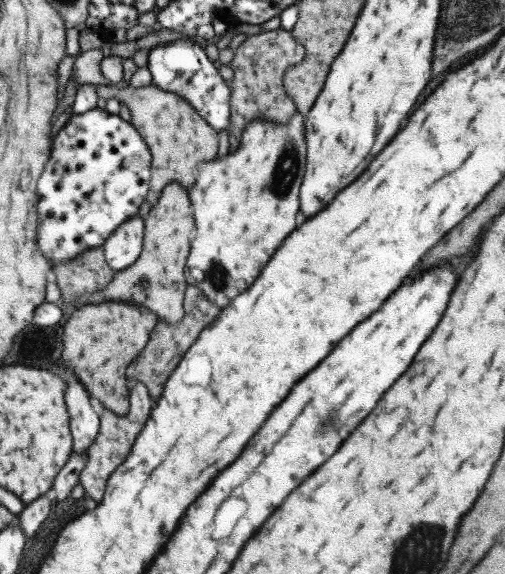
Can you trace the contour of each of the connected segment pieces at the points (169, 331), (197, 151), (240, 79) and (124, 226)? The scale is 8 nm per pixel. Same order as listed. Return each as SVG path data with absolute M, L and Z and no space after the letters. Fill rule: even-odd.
M189 284L186 285L184 290L182 309L184 313L178 323L172 325L171 323L167 324L165 321L157 320L152 332L149 333L149 340L147 340L145 348L139 352L139 356L132 360L133 364L129 363L125 370L127 381L141 381L153 401L159 398L164 382L167 380L169 373L177 367L179 359L184 356L191 344L195 342L197 335L220 311L220 308L213 304L213 301L207 300L200 288Z
M149 83L141 88L133 88L128 84L124 88L117 88L113 85L96 85L96 96L99 98L116 98L118 102L122 102L130 114L130 123L133 128L140 134L141 139L145 142L150 152L150 179L149 190L147 191L147 202L150 208L157 202L157 197L161 189L169 182L178 182L186 190L194 183L197 176L198 164L210 161L216 157L218 136L216 130L211 128L205 120L203 120L197 111L185 99L179 95L162 91L158 86Z
M276 28L272 31L263 31L256 35L247 35L245 40L233 50L232 59L229 61L229 68L233 71L233 78L228 83L229 95L229 124L226 131L229 143L229 153L237 150L242 128L253 119L267 119L276 123L285 124L288 118L295 112L294 102L286 95L282 85L282 76L287 67L299 64L304 57L304 47L297 42L292 35L284 29Z
M139 214L124 220L102 244L105 262L120 271L135 262L142 249L144 224Z

